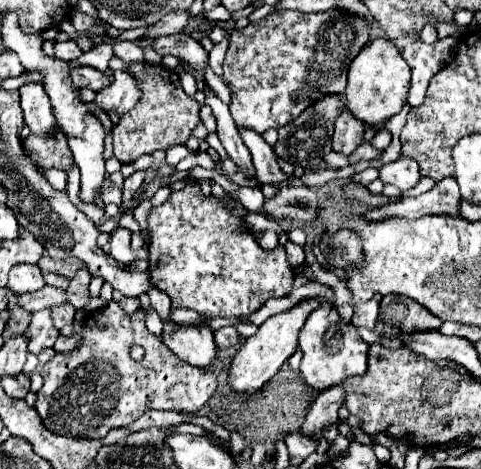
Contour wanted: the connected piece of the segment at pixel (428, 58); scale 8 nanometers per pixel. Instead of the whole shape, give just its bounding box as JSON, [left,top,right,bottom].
[402,37,459,106]

